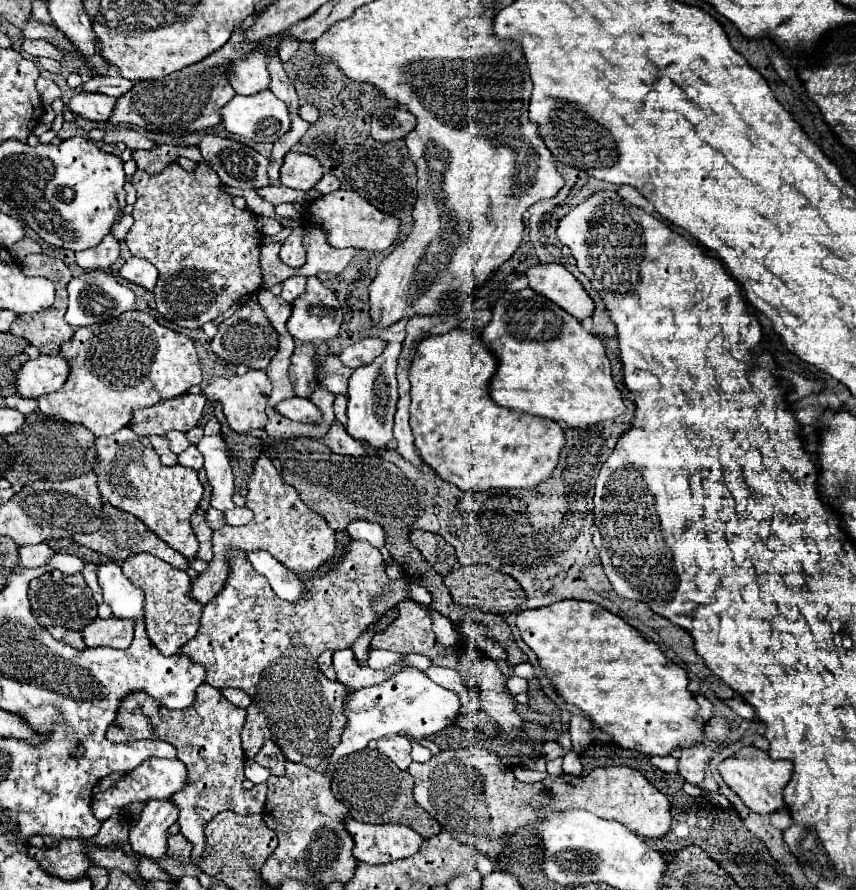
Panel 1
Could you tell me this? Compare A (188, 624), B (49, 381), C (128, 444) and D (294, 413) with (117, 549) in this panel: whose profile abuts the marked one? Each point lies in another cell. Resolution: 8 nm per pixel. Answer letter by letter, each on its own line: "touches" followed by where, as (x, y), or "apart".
A: touches (156, 557)
B: apart
C: touches (148, 528)
D: apart

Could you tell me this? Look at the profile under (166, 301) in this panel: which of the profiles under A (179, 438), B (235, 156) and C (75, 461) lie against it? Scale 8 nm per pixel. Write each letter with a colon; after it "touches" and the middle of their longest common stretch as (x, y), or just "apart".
A: apart
B: touches (214, 171)
C: apart

